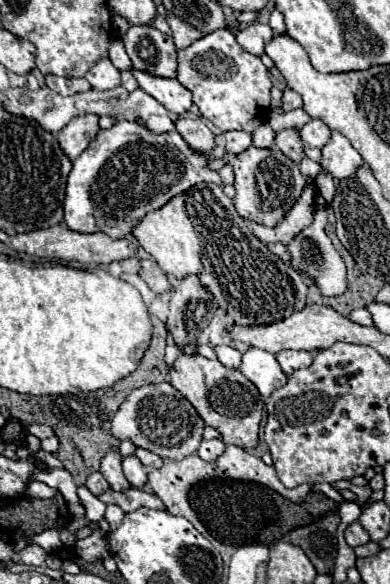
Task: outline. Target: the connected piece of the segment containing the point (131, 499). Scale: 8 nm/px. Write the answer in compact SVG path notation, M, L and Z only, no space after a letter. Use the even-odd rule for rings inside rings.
M129 487L127 491L111 491L111 489L107 489L105 493L97 495L97 499L101 499L103 503L117 503L125 513L135 511L137 507L165 509L163 501L157 495L145 493L143 489L137 489L137 487Z

